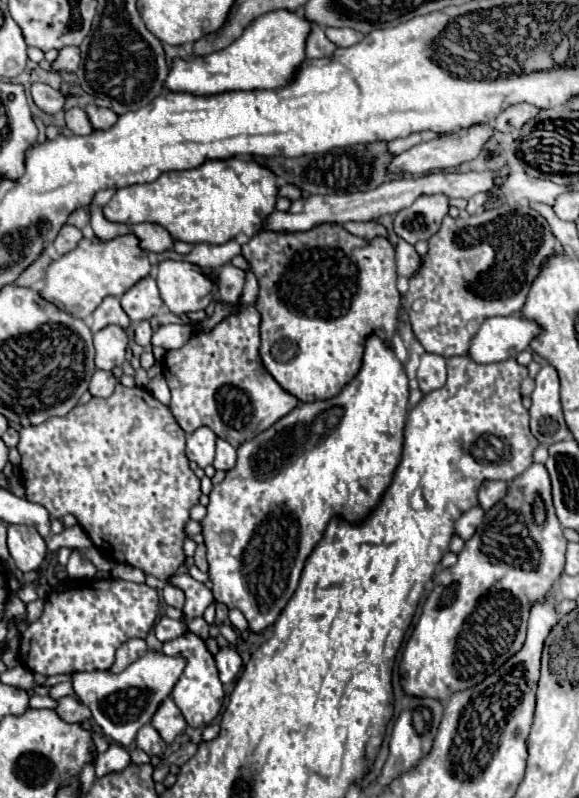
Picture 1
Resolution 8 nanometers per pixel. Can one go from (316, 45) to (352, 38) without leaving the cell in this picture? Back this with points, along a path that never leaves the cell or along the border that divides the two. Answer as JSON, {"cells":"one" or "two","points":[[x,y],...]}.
{"cells":"two","points":[[325,28],[325,32],[328,36],[328,39],[330,39],[332,43],[335,43],[339,48]]}

